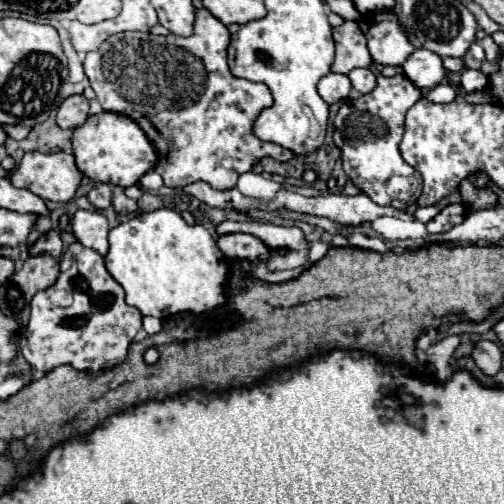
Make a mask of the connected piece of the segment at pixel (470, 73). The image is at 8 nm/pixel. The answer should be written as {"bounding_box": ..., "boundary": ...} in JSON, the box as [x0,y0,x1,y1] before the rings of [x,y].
{"bounding_box":[462,70,488,92],"boundary":[[[464,70],[462,72],[462,88],[464,92],[480,92],[488,86],[488,76],[482,74],[480,70]]]}

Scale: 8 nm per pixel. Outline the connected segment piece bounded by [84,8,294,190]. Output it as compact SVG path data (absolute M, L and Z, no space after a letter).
M206 8L198 10L196 12L196 24L194 24L194 34L188 36L188 38L182 38L182 36L174 36L174 34L168 34L168 36L154 36L150 32L120 32L120 34L114 34L110 36L108 40L102 42L102 46L96 50L96 52L88 52L86 54L86 60L84 60L84 72L86 76L90 78L90 84L96 92L96 98L100 102L100 106L106 110L106 112L118 112L118 114L124 114L128 118L132 118L148 136L148 140L154 144L156 152L158 152L158 162L154 166L154 170L158 174L162 174L164 178L164 184L166 186L172 186L172 188L178 188L178 186L186 186L190 182L198 182L198 180L204 180L208 182L212 188L218 188L218 190L226 190L226 188L234 188L236 186L236 180L240 174L252 170L252 166L264 158L264 156L270 156L278 162L286 162L290 160L294 154L290 154L288 150L284 150L282 146L278 144L270 144L270 142L262 142L258 140L254 134L252 134L252 126L254 126L254 120L258 118L258 114L272 106L272 94L268 90L266 84L256 84L256 82L250 82L250 80L242 80L242 78L236 78L232 76L228 64L226 64L226 46L230 42L230 32L228 28L216 18L212 16Z

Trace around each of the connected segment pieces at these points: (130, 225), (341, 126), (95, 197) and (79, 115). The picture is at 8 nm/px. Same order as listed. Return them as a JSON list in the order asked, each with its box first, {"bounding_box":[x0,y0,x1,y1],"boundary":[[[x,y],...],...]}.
[{"bounding_box":[106,208,228,318],"boundary":[[[160,208],[120,222],[116,228],[110,230],[108,240],[110,250],[106,254],[106,268],[114,276],[114,280],[126,290],[126,302],[130,306],[136,306],[144,316],[168,318],[180,312],[202,314],[224,304],[222,284],[228,274],[228,260],[204,226],[200,224],[190,226],[178,212]]]},{"bounding_box":[334,76,420,204],"boundary":[[[378,76],[378,86],[370,94],[346,100],[336,114],[334,144],[342,152],[344,172],[364,194],[368,194],[378,204],[392,202],[384,188],[388,178],[396,174],[412,174],[412,166],[404,162],[398,144],[404,134],[404,116],[416,100],[420,100],[420,90],[414,88],[406,76]]]},{"bounding_box":[86,184,112,210],"boundary":[[[96,184],[88,192],[86,198],[96,210],[104,210],[104,208],[108,208],[112,204],[112,186],[110,184]]]},{"bounding_box":[56,94,88,130],"boundary":[[[82,94],[68,96],[60,102],[58,114],[56,114],[56,124],[66,130],[66,128],[78,128],[86,122],[88,118],[88,100]]]}]

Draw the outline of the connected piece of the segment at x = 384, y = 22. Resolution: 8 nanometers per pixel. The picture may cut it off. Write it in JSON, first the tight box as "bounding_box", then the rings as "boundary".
{"bounding_box":[358,12,416,66],"boundary":[[[394,12],[368,14],[362,16],[358,24],[370,24],[366,30],[366,40],[372,60],[378,64],[400,66],[416,50],[408,40],[404,28],[400,28]]]}

